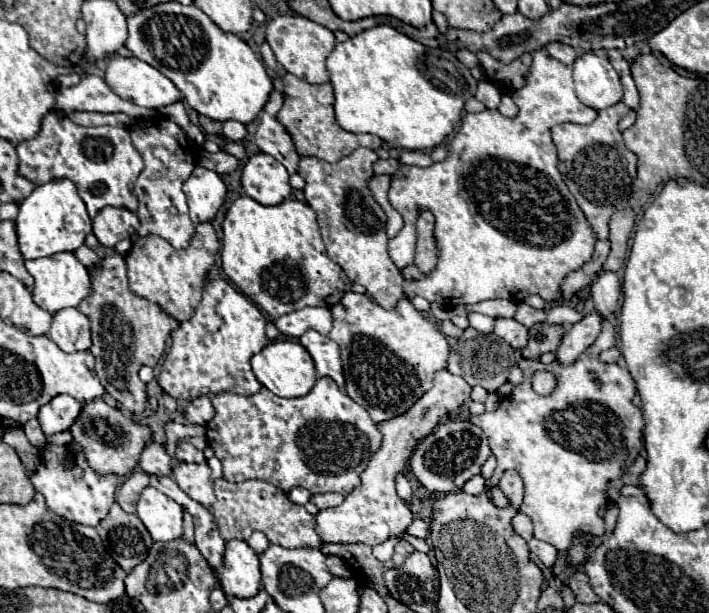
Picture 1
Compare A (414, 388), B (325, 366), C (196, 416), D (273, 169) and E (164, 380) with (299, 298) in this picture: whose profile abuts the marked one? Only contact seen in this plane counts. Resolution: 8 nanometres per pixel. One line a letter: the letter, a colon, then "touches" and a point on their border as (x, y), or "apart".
A: touches (340, 299)
B: apart
C: apart
D: touches (265, 204)
E: touches (248, 298)

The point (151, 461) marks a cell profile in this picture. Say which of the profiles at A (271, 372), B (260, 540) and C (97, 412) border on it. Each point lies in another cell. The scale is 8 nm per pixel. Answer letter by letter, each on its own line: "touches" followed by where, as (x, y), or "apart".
A: apart
B: apart
C: touches (142, 451)

